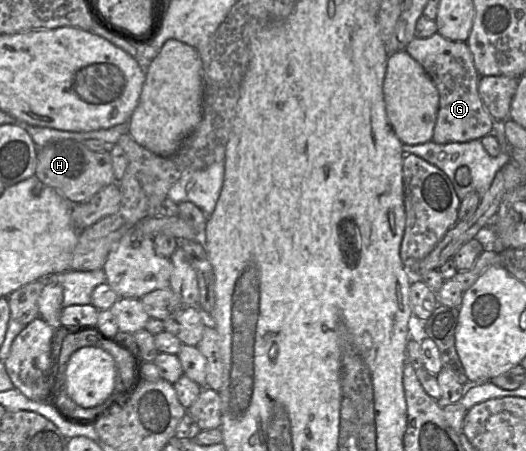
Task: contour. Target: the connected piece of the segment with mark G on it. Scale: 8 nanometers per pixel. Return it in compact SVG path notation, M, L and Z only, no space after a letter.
M436 32L428 38L415 37L406 46L405 51L422 65L439 92L439 108L437 120L433 129L433 142L437 144L467 142L481 139L488 134L493 134L495 121L485 109L478 93L478 81L480 75L474 66L472 53L466 42L452 41Z

